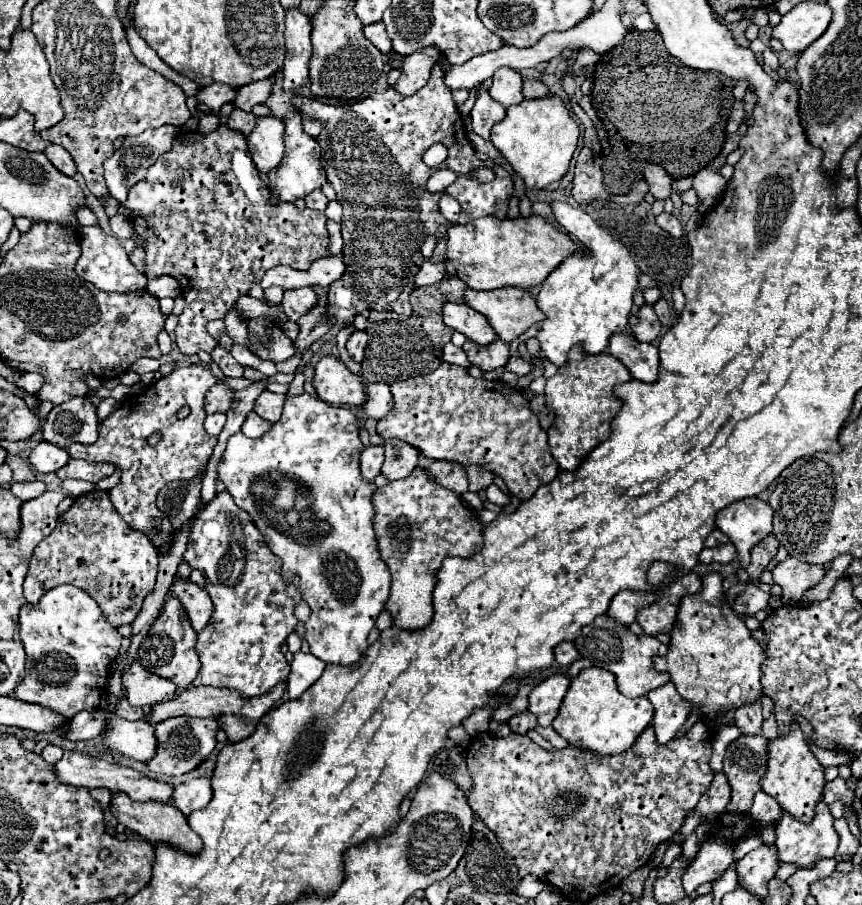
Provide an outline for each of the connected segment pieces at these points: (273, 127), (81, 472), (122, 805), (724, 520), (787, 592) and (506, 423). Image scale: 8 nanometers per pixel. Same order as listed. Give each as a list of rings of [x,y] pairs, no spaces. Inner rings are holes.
[[[274,116],[258,118],[254,132],[248,136],[248,150],[258,172],[266,174],[284,158],[284,122]]]
[[[70,460],[64,468],[60,468],[60,472],[56,474],[60,480],[66,478],[78,478],[78,480],[86,480],[86,482],[98,482],[106,476],[110,476],[116,470],[114,464],[108,462],[88,462],[88,460]]]
[[[114,792],[110,808],[112,808],[112,814],[116,816],[116,820],[120,824],[124,824],[126,828],[138,832],[140,836],[148,838],[150,842],[168,842],[170,846],[182,848],[184,852],[192,852],[192,854],[202,848],[200,836],[188,826],[186,816],[180,810],[176,810],[172,804],[160,804],[160,800],[136,802],[130,796],[124,796],[124,792]]]
[[[744,498],[730,504],[716,516],[716,526],[738,550],[740,568],[750,564],[750,548],[772,532],[772,508],[758,498]]]
[[[788,556],[786,560],[776,564],[772,574],[774,574],[774,582],[784,588],[782,592],[784,604],[798,604],[802,600],[802,594],[822,580],[826,570],[822,564],[820,566],[808,564],[804,560],[796,560]]]
[[[442,362],[432,374],[400,380],[390,390],[394,408],[376,426],[384,440],[400,438],[434,460],[486,466],[522,500],[530,498],[540,484],[556,478],[558,464],[550,454],[546,432],[530,410],[528,398],[516,388],[472,378],[468,368]]]

